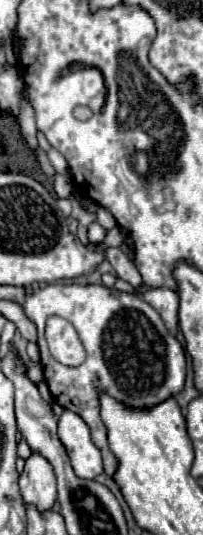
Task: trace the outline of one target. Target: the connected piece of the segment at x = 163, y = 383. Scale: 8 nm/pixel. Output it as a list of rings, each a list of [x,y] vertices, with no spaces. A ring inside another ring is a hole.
[[[52,283],[52,285],[44,285],[38,291],[34,291],[32,295],[26,297],[24,303],[24,313],[36,323],[38,327],[38,347],[40,347],[40,357],[42,357],[42,369],[44,369],[44,379],[52,391],[52,397],[56,403],[60,403],[64,409],[68,407],[70,411],[78,413],[90,427],[92,431],[92,439],[94,443],[100,447],[102,457],[104,457],[104,471],[108,475],[112,475],[116,471],[116,459],[108,449],[106,443],[106,429],[100,421],[100,411],[98,411],[98,391],[108,391],[108,395],[120,399],[126,405],[132,407],[152,407],[172,395],[176,395],[186,379],[186,353],[182,343],[166,329],[162,317],[158,315],[158,311],[146,303],[140,295],[136,293],[124,293],[120,291],[120,295],[116,295],[114,289],[108,289],[104,285],[80,285],[80,283]],[[58,315],[68,319],[74,329],[78,331],[78,337],[86,349],[86,359],[82,365],[78,367],[68,367],[62,365],[60,361],[56,361],[46,345],[46,337],[44,337],[44,329],[46,329],[46,321],[48,317]]]

